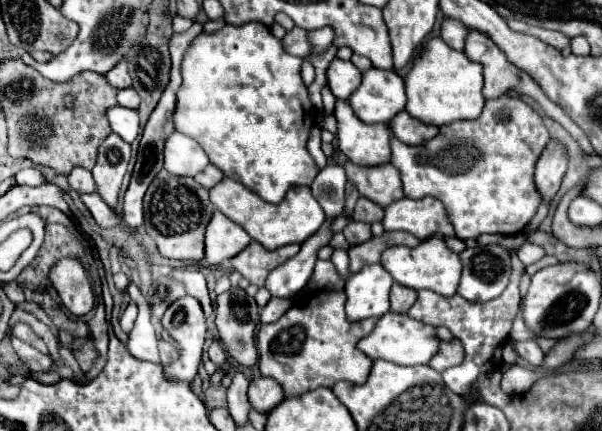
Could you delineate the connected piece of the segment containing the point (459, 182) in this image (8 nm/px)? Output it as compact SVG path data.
M497 97L489 99L483 107L483 113L473 121L453 121L441 127L439 135L423 145L405 145L391 137L391 163L397 165L403 179L405 197L423 199L431 195L439 199L449 211L449 219L455 227L455 235L461 241L477 239L483 233L499 235L517 235L537 213L541 197L537 195L533 183L533 171L539 155L549 143L549 133L541 117L519 97Z

